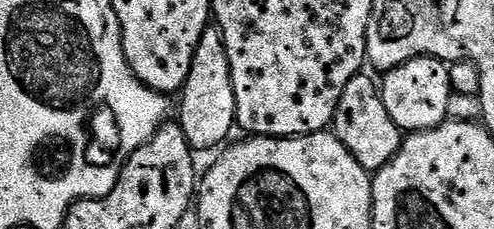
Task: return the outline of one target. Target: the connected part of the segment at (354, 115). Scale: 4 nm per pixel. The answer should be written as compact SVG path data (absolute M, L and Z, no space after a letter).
M368 73L356 75L347 89L343 89L343 97L339 97L339 109L335 113L331 124L332 134L337 140L352 153L355 161L363 165L363 169L370 173L376 173L396 157L398 149L403 142L401 128L391 121L387 109L381 100L378 84Z

